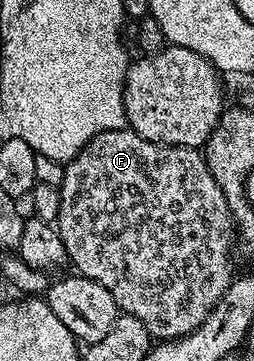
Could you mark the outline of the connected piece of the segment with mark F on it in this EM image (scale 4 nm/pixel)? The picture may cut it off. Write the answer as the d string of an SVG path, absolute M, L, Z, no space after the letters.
M121 129L98 133L69 163L63 166L64 176L58 188L62 205L58 208L58 217L54 226L62 237L62 245L66 245L71 266L76 266L73 268L88 279L98 281L98 285L106 285L106 289L110 289L114 297L117 308L123 314L138 317L138 321L142 321L142 325L146 325L146 329L152 334L153 340L180 339L184 335L194 333L194 329L198 329L202 321L210 317L210 309L218 305L218 301L226 293L226 289L234 278L232 263L228 260L232 247L234 251L232 214L226 205L226 197L222 197L222 189L218 189L218 181L214 181L203 154L195 147L179 147L146 141L136 131Z

